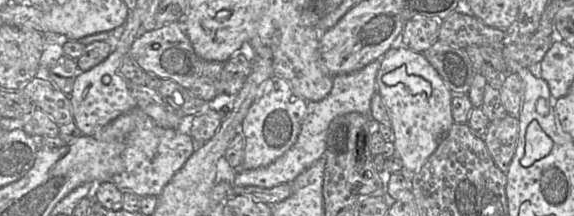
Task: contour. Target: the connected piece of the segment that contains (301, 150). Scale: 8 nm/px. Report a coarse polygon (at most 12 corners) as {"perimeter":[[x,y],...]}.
{"perimeter":[[378,57],[334,76],[307,102],[295,144],[268,166],[237,170],[233,186],[291,184],[324,156],[333,119],[370,117]]}

